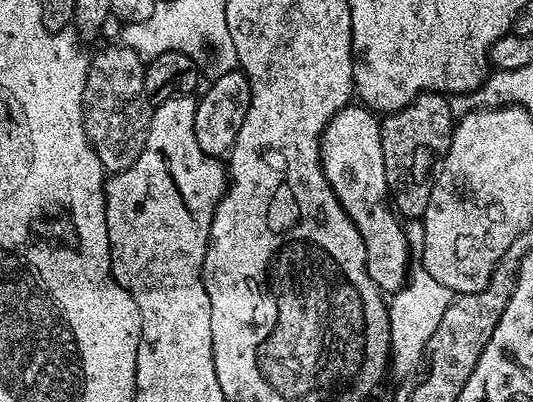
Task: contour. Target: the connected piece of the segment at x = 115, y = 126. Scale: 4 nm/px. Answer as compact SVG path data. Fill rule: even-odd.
M115 45L91 55L84 89L86 136L94 152L98 152L98 160L102 160L104 169L108 172L130 168L138 160L138 156L142 156L154 109L146 96L145 59L129 46Z

